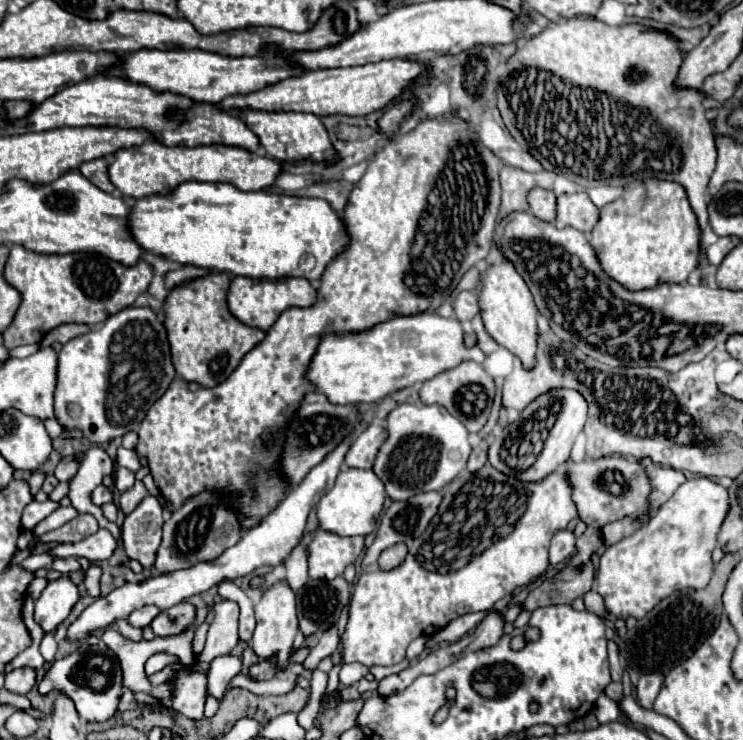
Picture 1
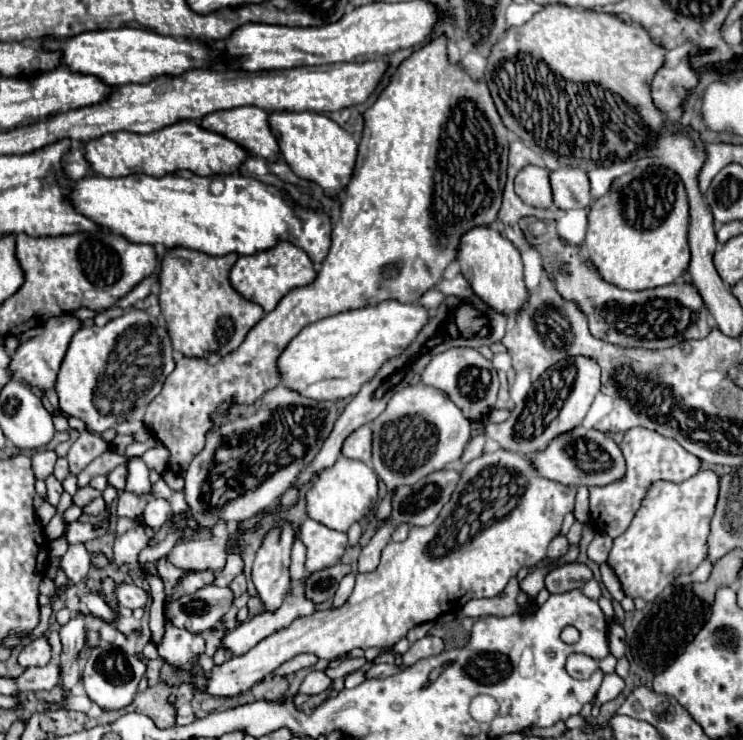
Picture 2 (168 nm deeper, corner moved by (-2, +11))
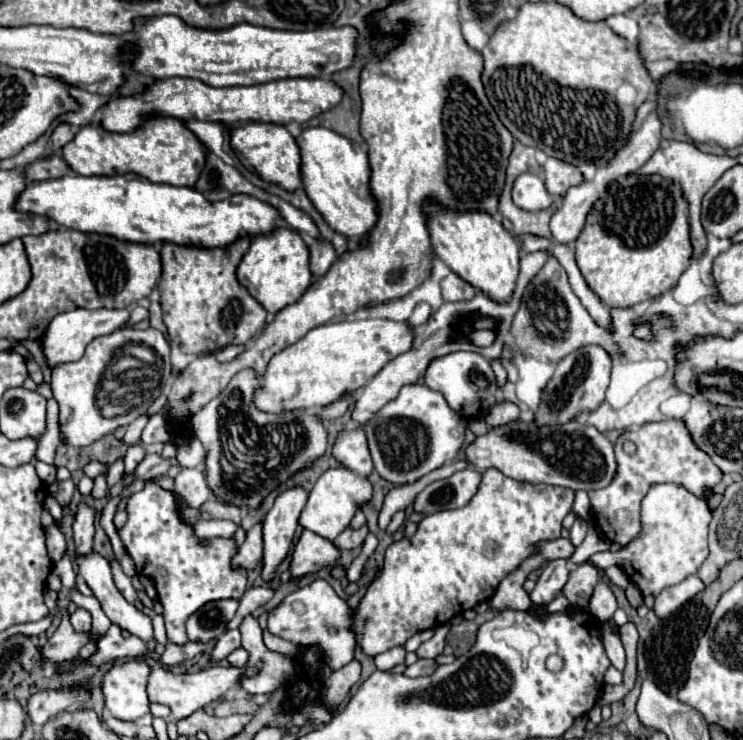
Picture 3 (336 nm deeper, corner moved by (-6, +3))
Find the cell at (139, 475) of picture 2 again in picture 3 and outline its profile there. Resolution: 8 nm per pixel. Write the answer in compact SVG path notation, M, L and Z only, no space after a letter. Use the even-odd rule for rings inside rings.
M146 481L144 489L134 493L134 507L128 505L128 521L118 535L136 563L138 575L154 579L158 601L164 607L164 623L168 641L176 645L188 643L184 623L208 601L218 599L240 599L246 591L246 571L234 571L230 567L230 557L236 553L232 539L212 539L208 545L200 545L192 529L178 517L178 507L174 495L164 491L154 481ZM150 499L150 513L148 513Z

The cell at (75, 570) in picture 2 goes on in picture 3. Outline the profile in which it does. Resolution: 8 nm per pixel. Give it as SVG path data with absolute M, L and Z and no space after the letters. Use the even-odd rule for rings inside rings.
M80 505L74 515L74 557L86 557L92 551L94 537L94 511L88 505Z

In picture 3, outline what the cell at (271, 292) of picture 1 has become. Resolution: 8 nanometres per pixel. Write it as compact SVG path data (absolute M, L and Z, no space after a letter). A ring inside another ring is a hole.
M286 227L274 229L270 235L258 235L252 239L248 253L242 257L236 275L240 285L244 285L268 313L278 313L286 305L298 301L312 283L308 247L298 233Z

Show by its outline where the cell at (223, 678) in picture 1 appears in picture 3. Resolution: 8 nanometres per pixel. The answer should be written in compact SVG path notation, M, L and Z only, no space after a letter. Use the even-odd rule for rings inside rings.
M316 579L286 595L284 601L268 613L268 631L302 647L318 647L324 663L336 671L354 659L356 641L354 633L350 633L350 615L352 609L346 601L340 599L324 579Z

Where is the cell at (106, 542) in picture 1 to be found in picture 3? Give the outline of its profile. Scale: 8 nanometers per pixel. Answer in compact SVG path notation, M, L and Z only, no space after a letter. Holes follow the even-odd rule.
M138 445L128 447L126 455L124 457L125 471L124 477L131 474L137 467L138 463L145 457L144 449Z

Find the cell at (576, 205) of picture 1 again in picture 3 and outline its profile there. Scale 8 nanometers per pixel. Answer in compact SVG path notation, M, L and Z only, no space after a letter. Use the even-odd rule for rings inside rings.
M552 157L544 163L544 173L546 173L546 189L554 197L564 197L566 189L580 185L584 181L578 167L566 165L564 161Z

